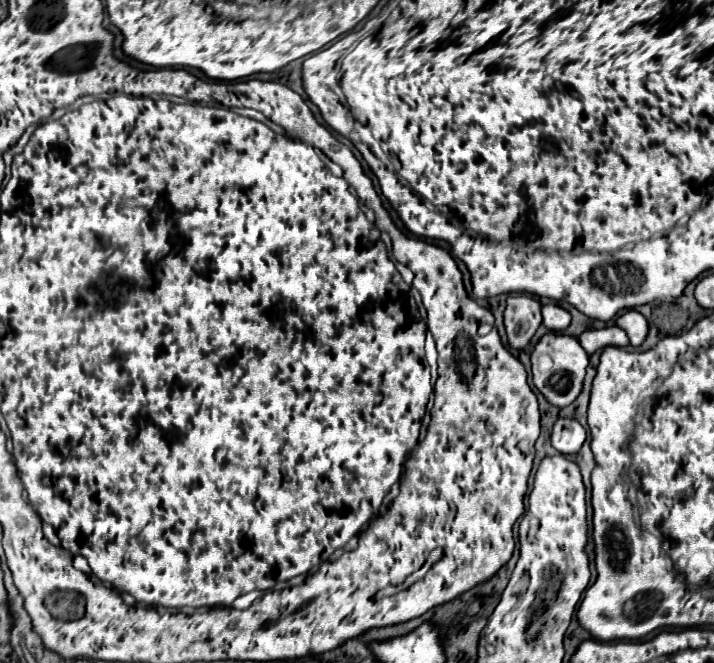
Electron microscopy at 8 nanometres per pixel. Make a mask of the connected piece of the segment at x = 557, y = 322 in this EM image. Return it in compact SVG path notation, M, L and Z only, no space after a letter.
M558 304L542 306L542 324L552 332L562 332L570 324L570 314Z

